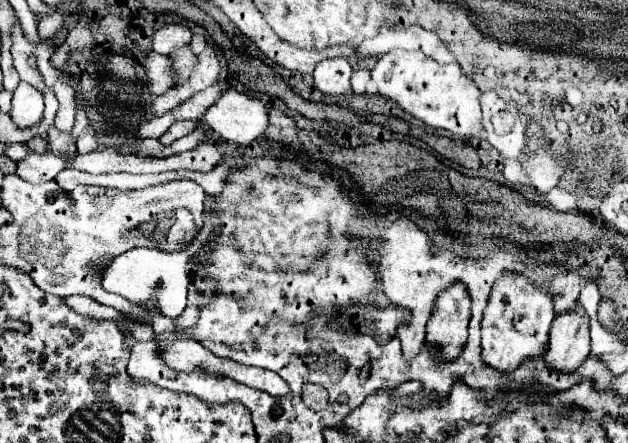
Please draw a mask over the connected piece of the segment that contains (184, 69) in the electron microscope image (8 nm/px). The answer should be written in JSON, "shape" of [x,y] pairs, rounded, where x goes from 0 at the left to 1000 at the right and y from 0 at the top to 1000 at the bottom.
{"shape":[[[303,102],[287,106],[283,115],[277,115],[271,124],[271,133],[277,138],[277,156],[280,156],[280,183],[296,183],[303,174],[303,165],[309,160],[309,151],[315,147],[312,124],[306,124]]]}

